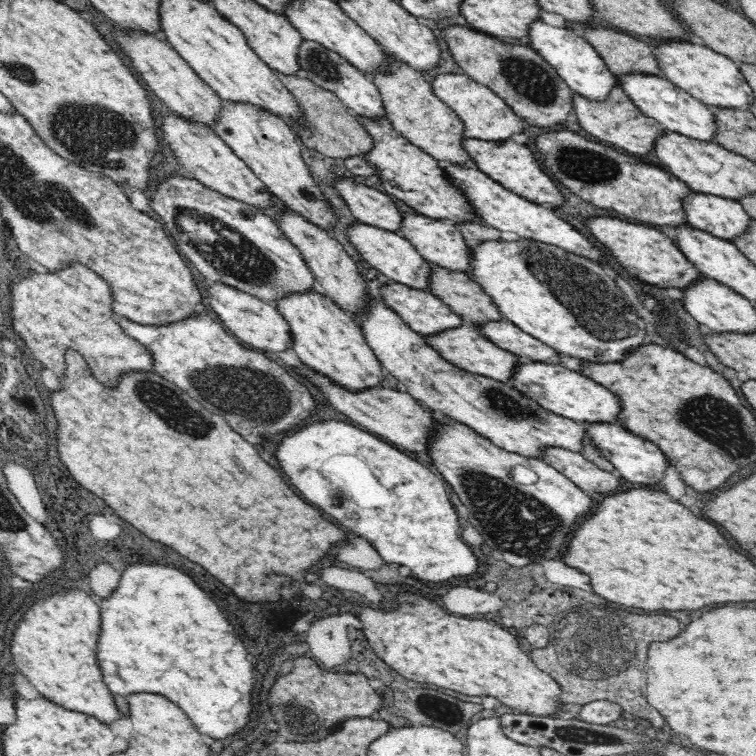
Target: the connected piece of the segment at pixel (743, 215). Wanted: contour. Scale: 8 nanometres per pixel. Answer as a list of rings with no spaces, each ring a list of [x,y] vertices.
[[[690,192],[684,200],[687,222],[720,239],[733,242],[751,223],[751,216],[740,202],[720,196]]]

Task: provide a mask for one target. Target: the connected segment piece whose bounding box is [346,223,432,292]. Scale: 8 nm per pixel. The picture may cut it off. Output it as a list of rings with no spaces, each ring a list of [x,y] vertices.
[[[364,223],[348,224],[346,226],[346,236],[348,236],[348,240],[350,240],[352,246],[356,248],[364,261],[382,272],[390,280],[406,284],[406,286],[414,289],[431,292],[429,276],[432,264],[419,255],[417,248],[414,248],[409,240],[398,236],[395,232]]]

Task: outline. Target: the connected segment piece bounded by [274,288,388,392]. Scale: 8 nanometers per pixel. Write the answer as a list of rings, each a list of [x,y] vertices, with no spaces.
[[[322,290],[306,293],[288,293],[275,302],[277,311],[290,325],[291,342],[298,358],[346,391],[363,391],[375,386],[385,386],[388,375],[374,351],[368,346],[354,316],[340,308]]]

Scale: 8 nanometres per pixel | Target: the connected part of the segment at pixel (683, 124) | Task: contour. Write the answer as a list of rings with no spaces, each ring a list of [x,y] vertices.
[[[627,72],[618,77],[618,85],[629,96],[629,99],[651,119],[654,119],[665,131],[676,132],[701,142],[713,142],[716,138],[714,113],[701,100],[684,92],[665,76],[659,77],[646,73]]]

